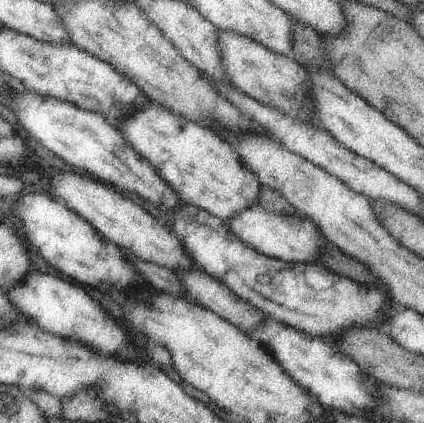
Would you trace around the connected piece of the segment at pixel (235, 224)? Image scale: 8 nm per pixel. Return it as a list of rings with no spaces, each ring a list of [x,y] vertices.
[[[257,204],[251,208],[245,208],[241,214],[235,214],[233,218],[225,220],[225,224],[229,226],[229,230],[247,246],[251,246],[253,250],[275,258],[275,260],[283,260],[287,264],[295,262],[295,264],[315,264],[315,260],[319,258],[319,226],[311,220],[311,218],[303,218],[297,212],[293,212],[291,216],[287,214],[277,214],[277,212],[267,212],[263,208],[259,208]]]

